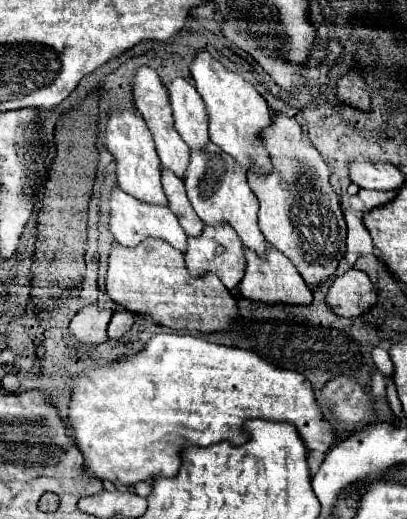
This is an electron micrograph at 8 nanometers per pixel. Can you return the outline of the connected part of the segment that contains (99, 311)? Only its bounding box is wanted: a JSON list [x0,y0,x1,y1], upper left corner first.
[71,305,113,345]

